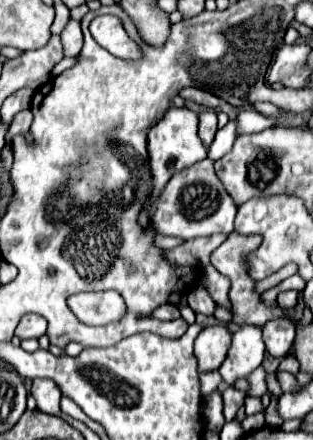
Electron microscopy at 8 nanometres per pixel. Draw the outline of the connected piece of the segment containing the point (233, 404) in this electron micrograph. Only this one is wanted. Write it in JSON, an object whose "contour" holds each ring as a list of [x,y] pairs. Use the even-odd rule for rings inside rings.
{"contour":[[[227,387],[223,389],[223,415],[227,421],[233,421],[239,407],[243,407],[243,401],[245,401],[245,395],[241,391],[237,391],[235,387]]]}

